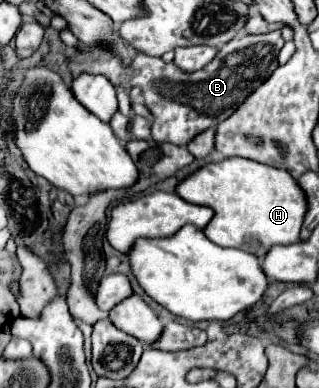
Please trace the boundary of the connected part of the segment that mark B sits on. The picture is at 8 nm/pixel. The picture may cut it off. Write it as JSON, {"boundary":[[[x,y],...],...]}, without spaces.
{"boundary":[[[273,30],[267,34],[247,34],[243,38],[235,38],[221,46],[217,56],[199,72],[187,74],[185,70],[165,64],[161,58],[145,56],[137,52],[129,66],[123,66],[109,50],[95,50],[95,46],[79,44],[75,52],[69,56],[67,66],[73,78],[79,74],[103,74],[115,86],[123,88],[141,88],[145,106],[153,114],[151,136],[155,142],[171,142],[175,146],[187,146],[199,132],[217,126],[223,118],[229,118],[259,84],[263,84],[277,64],[277,52],[283,48],[285,40],[281,30]]]}

